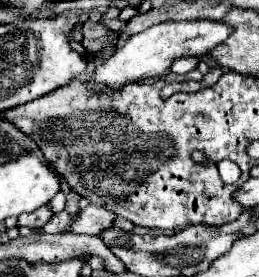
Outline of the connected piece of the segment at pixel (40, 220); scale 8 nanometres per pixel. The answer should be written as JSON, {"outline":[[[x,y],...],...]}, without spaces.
{"outline":[[[44,205],[44,207],[40,207],[40,209],[32,211],[32,213],[22,213],[18,217],[18,227],[30,227],[30,229],[32,227],[44,227],[50,221],[52,215],[54,215],[52,207]]]}

